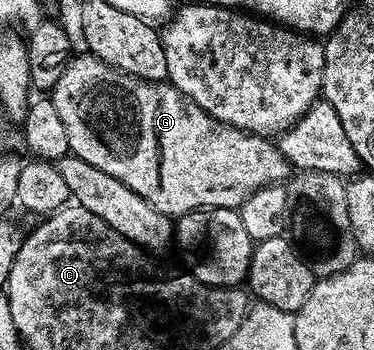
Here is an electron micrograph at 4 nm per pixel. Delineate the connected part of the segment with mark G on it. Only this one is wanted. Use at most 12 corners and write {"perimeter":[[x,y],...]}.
{"perimeter":[[74,55],[70,153],[165,216],[284,185],[272,139]]}

